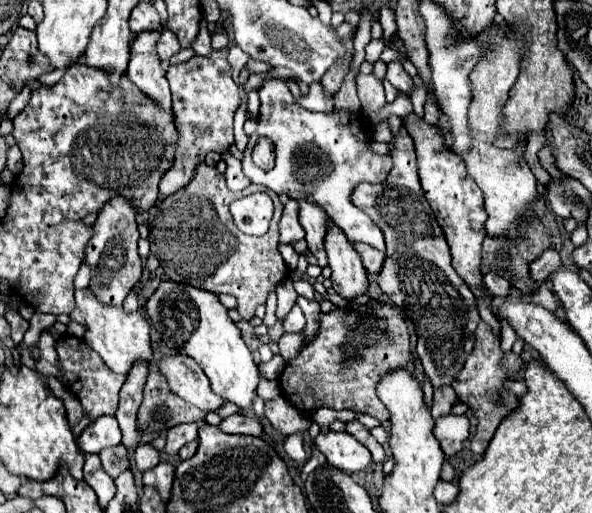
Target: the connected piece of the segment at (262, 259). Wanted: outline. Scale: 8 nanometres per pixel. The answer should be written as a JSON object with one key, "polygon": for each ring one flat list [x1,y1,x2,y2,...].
{"polygon":[[200,164,194,174,194,182,148,210,150,252,160,260,166,276,174,282,192,284,216,294,236,296,238,312,244,320,252,320,254,310,266,304,268,294,274,292,276,286,288,276,288,266,278,252,278,222,284,208,278,194,272,192,276,212,264,236,242,234,232,220,228,210,230,202,254,192,268,192,268,188,250,184,244,192,232,192,226,186,226,178,216,168]]}

